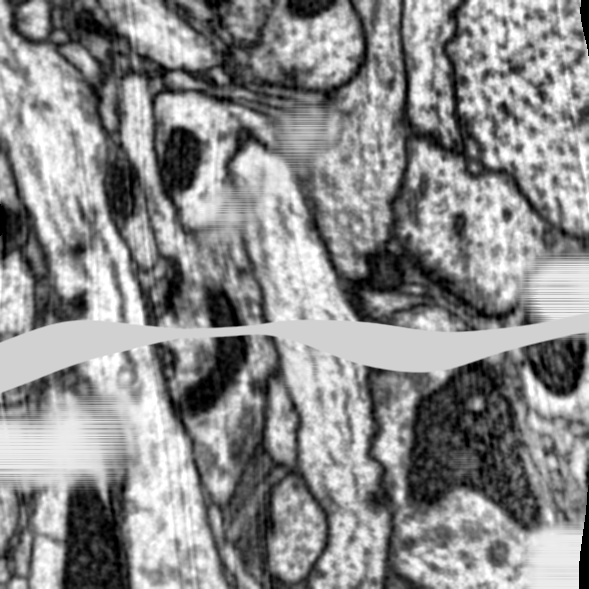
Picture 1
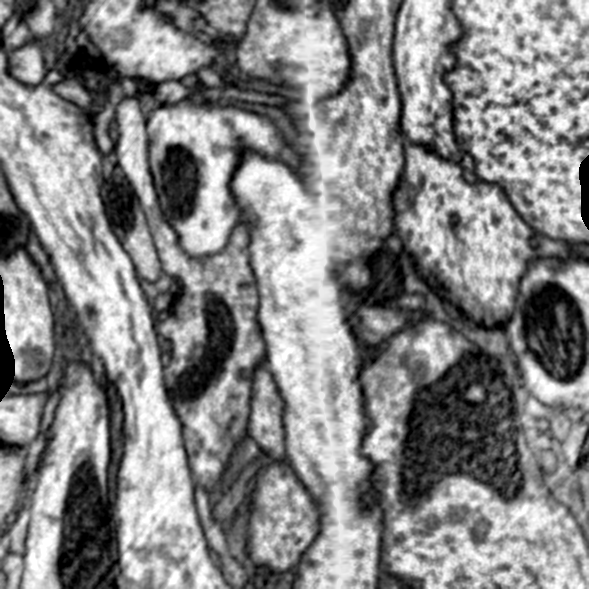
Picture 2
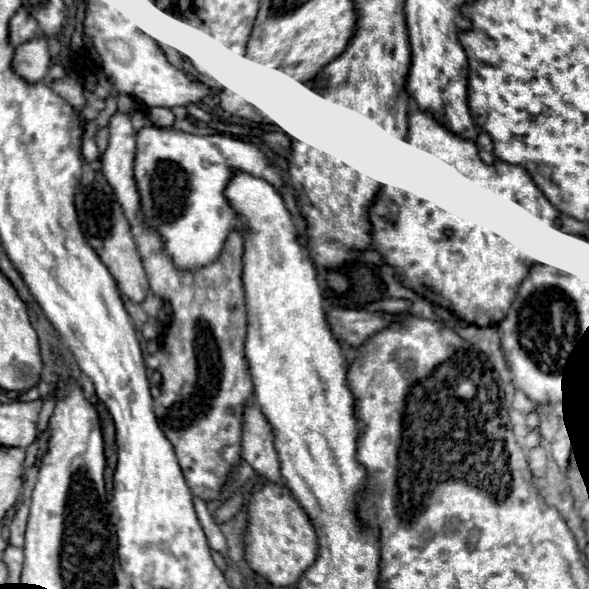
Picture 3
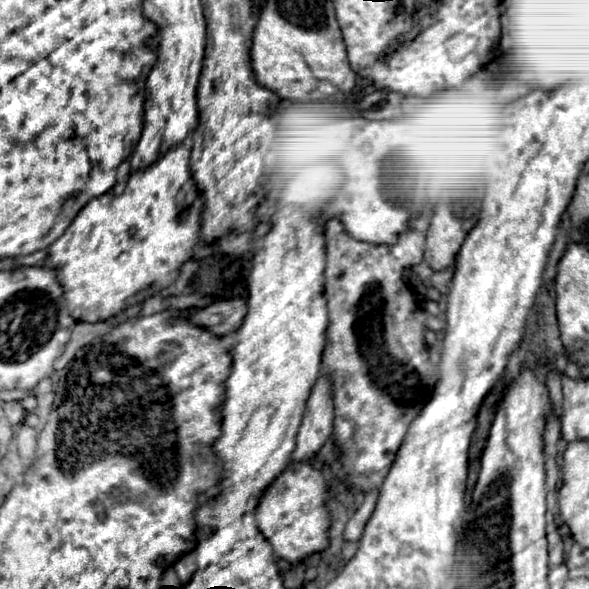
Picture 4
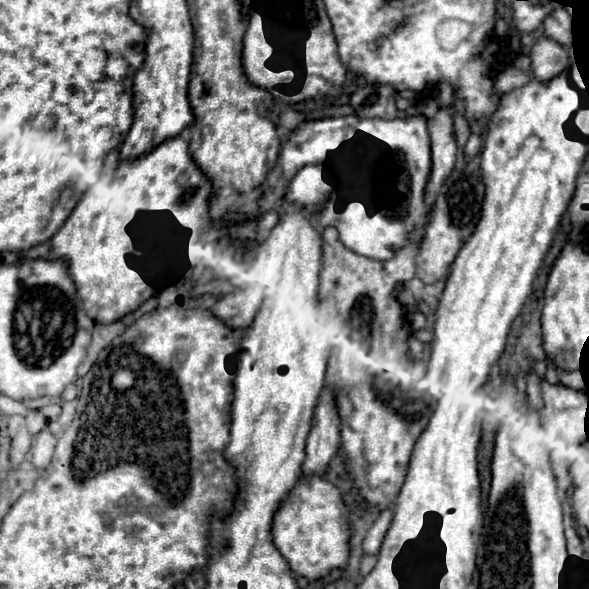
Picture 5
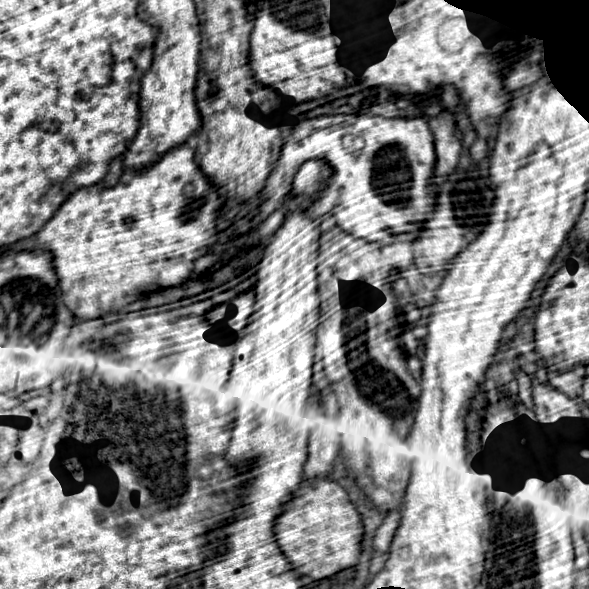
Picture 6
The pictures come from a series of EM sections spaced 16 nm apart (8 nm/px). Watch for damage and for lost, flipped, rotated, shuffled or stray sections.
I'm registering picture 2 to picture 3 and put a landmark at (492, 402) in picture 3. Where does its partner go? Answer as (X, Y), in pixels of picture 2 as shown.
(503, 406)

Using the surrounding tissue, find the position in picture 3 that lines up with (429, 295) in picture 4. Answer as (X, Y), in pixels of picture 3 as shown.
(152, 334)

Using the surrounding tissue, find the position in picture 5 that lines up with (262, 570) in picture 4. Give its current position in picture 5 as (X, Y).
(278, 587)

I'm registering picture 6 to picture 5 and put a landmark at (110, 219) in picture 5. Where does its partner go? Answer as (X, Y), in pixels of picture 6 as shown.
(96, 220)

